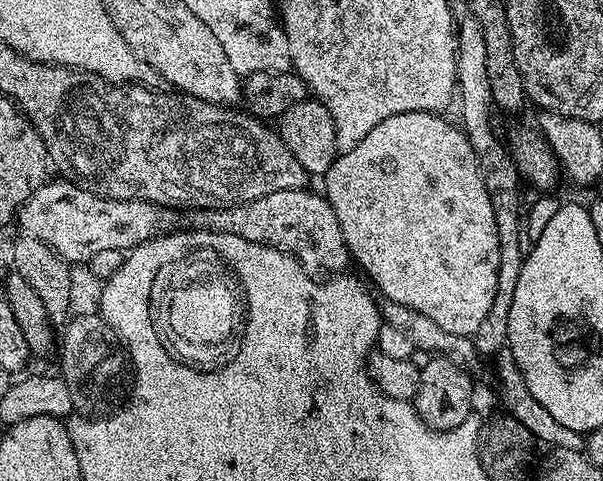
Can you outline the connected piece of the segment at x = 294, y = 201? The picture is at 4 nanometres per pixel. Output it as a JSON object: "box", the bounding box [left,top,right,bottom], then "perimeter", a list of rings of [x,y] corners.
{"box":[191,188,350,274],"perimeter":[[[304,188],[294,190],[278,190],[274,194],[266,194],[262,198],[254,198],[245,204],[236,204],[232,208],[210,208],[193,211],[191,227],[196,230],[210,232],[225,232],[238,238],[246,238],[255,244],[265,244],[292,256],[309,274],[328,272],[324,274],[340,274],[347,264],[350,264],[350,253],[342,238],[342,226],[338,226],[338,218],[334,218],[332,205],[319,191],[308,192]]]}

